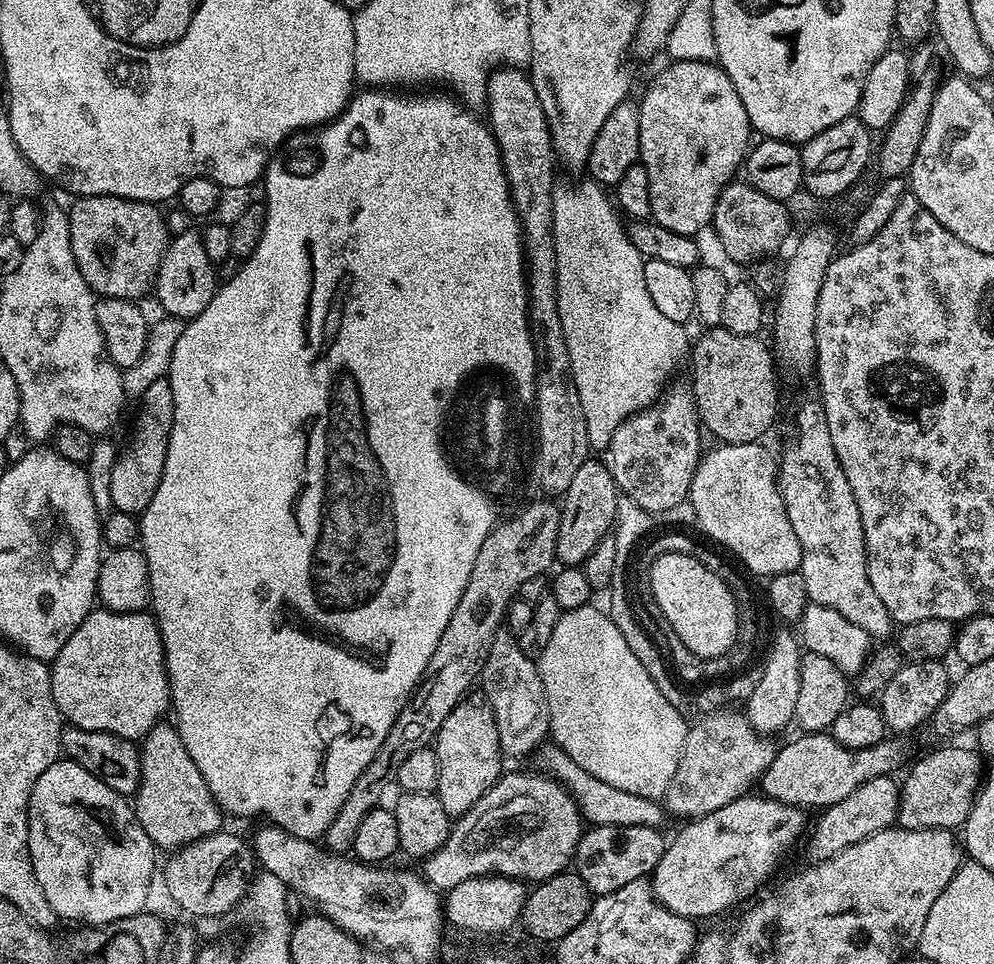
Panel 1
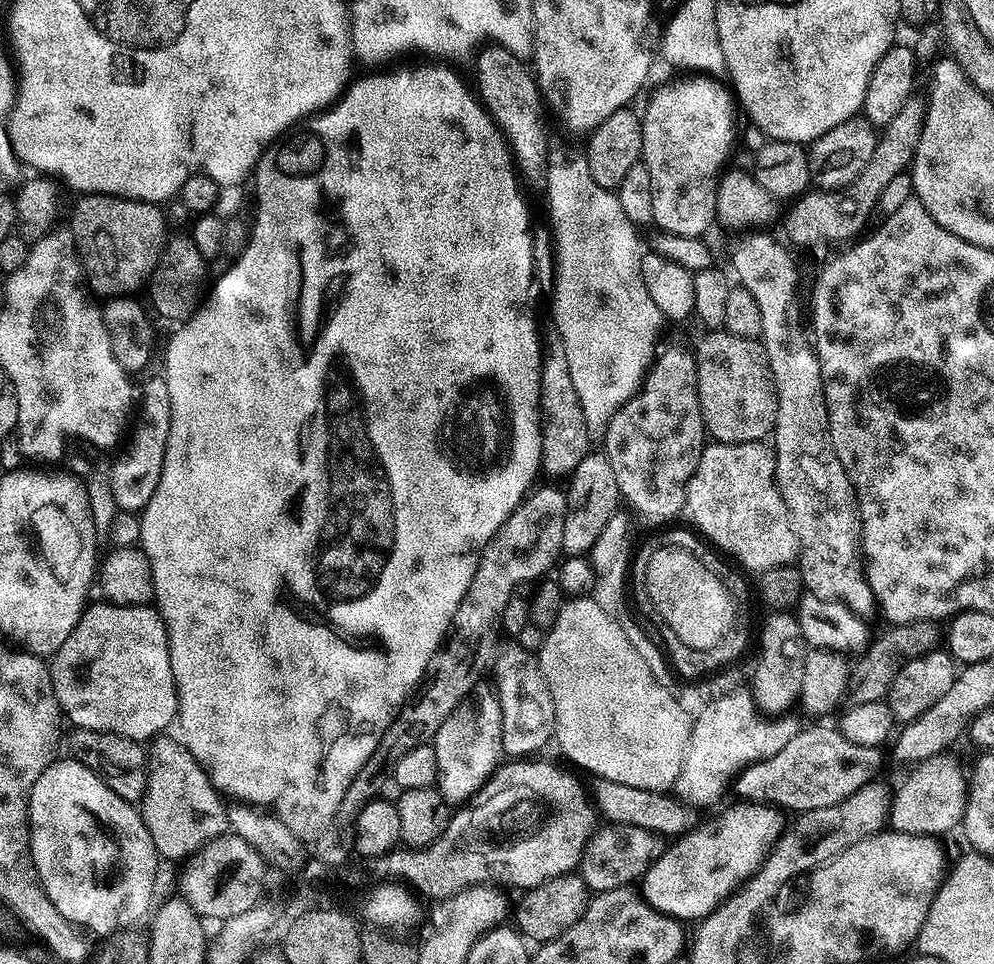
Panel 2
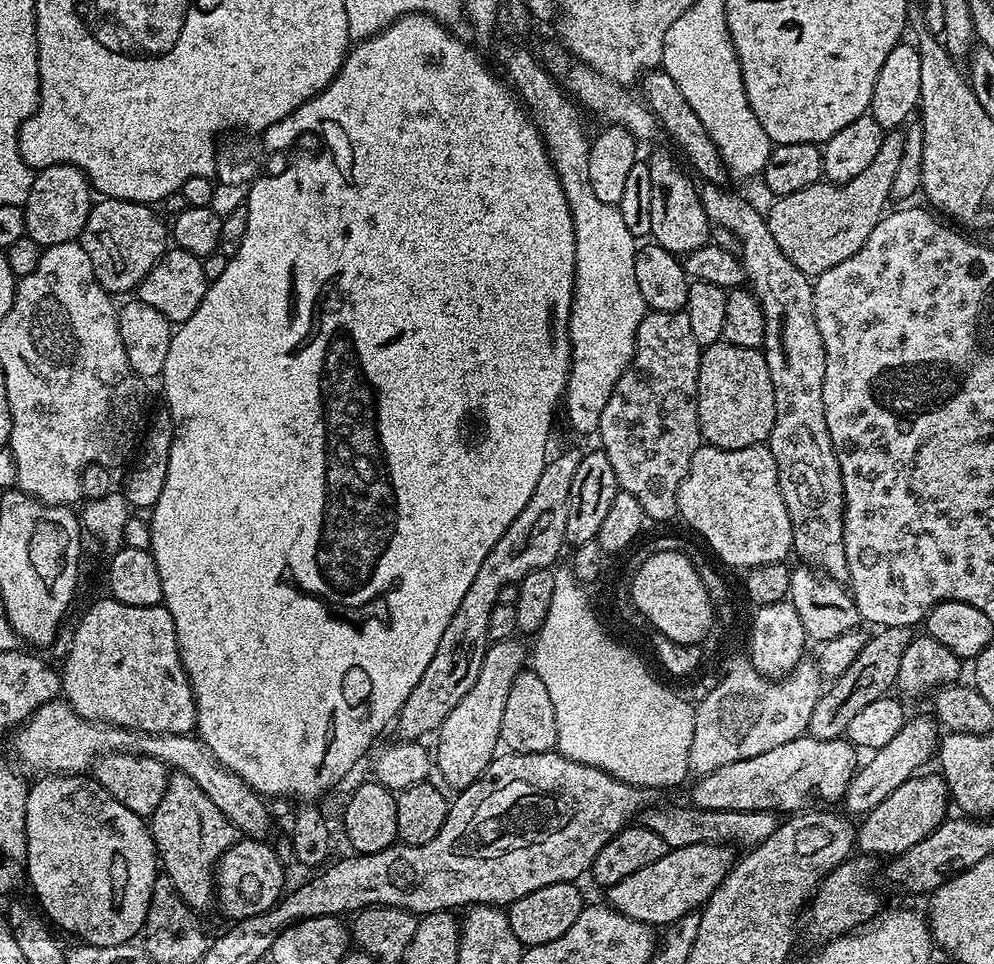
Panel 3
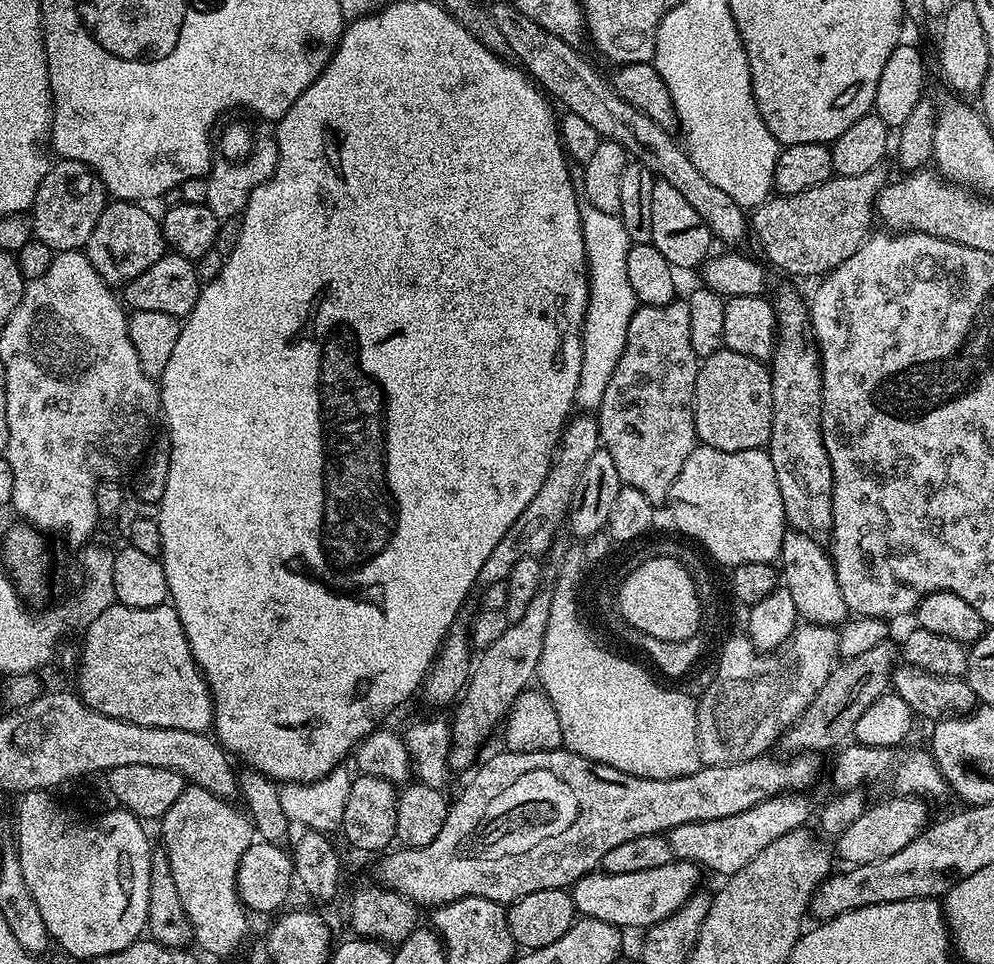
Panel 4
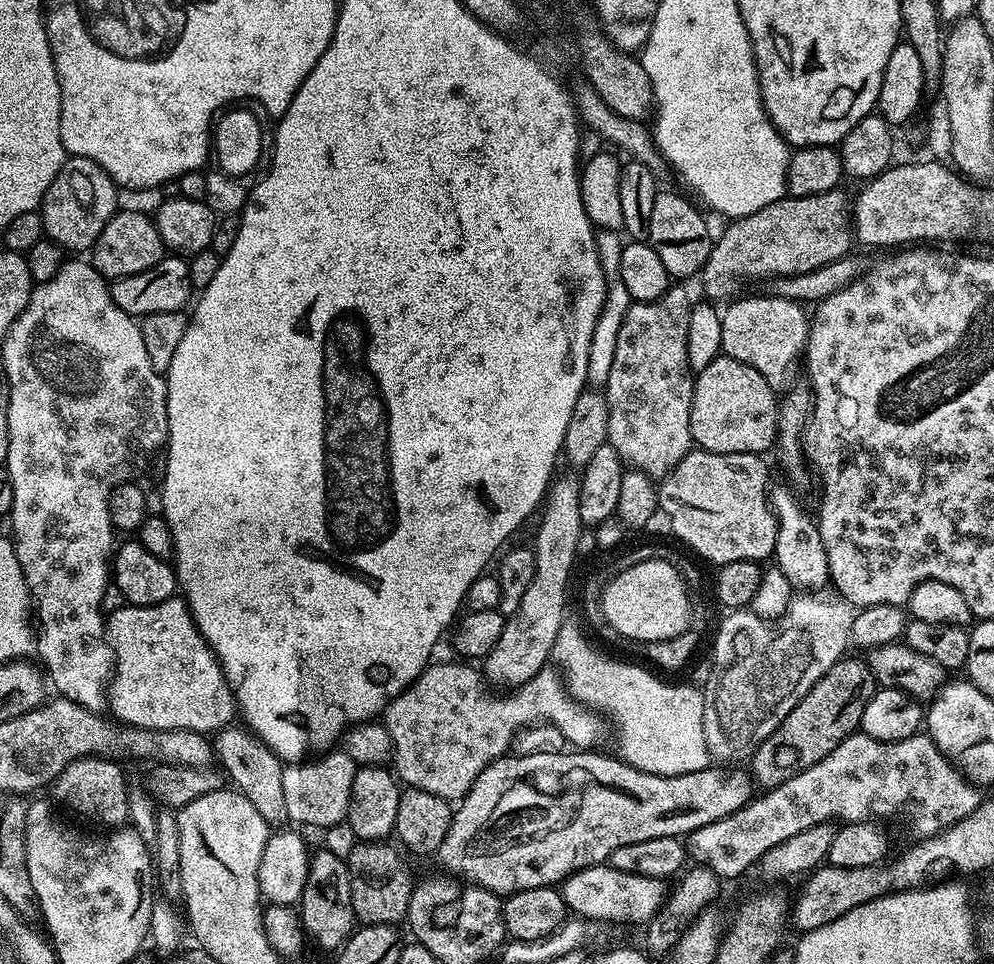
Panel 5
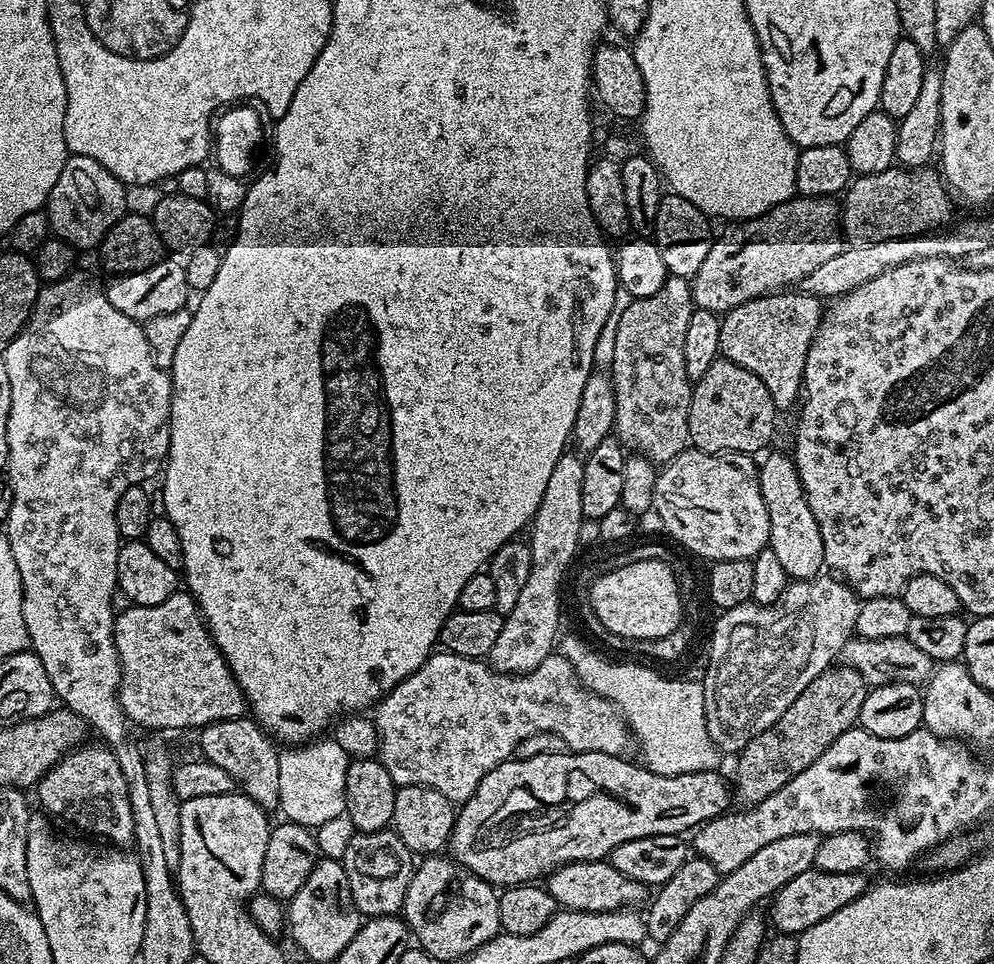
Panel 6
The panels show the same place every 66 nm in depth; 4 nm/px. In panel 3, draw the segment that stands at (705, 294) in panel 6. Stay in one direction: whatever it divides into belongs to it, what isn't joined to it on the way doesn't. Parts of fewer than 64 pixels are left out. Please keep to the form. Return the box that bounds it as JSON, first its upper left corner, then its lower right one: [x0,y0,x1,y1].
[766,131,903,278]

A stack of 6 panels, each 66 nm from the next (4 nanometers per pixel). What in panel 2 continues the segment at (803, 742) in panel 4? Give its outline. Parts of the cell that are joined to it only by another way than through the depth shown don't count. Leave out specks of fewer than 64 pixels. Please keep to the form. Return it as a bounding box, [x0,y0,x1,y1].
[847,620,942,705]

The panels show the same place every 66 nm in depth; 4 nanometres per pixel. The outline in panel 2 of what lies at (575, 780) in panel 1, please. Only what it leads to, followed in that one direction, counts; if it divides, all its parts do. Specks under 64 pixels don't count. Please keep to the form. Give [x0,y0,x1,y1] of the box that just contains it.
[590,778,701,838]

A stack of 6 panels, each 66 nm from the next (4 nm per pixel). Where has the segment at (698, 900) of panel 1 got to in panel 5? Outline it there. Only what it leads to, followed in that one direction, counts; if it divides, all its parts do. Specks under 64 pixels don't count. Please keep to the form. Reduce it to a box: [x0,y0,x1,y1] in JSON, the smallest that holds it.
[562,863,666,926]

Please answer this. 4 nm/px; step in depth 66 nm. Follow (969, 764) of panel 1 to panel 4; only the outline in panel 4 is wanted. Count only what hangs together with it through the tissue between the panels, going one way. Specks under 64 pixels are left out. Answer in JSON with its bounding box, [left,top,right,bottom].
[838,794,930,866]

